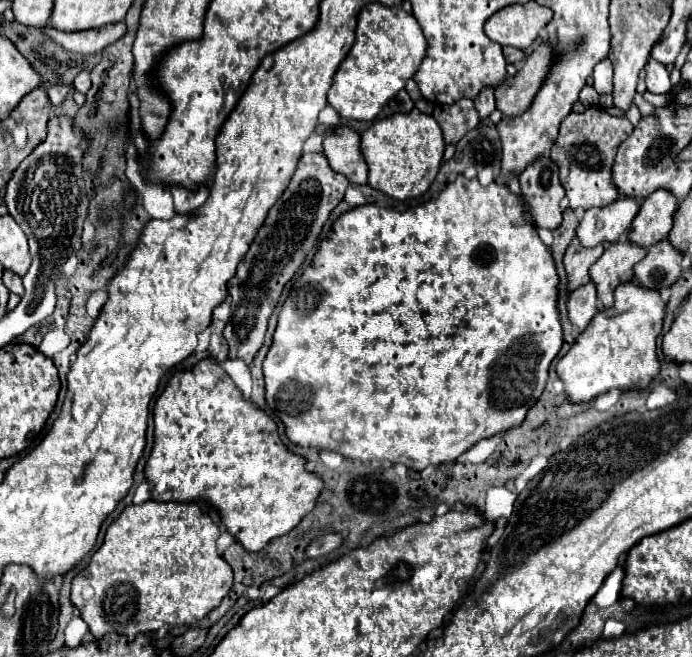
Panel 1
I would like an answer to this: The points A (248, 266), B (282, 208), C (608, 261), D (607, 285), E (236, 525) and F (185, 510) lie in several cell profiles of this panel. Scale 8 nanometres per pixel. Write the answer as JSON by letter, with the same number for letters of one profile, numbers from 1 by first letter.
{"A":1,"B":1,"C":2,"D":2,"E":3,"F":4}

